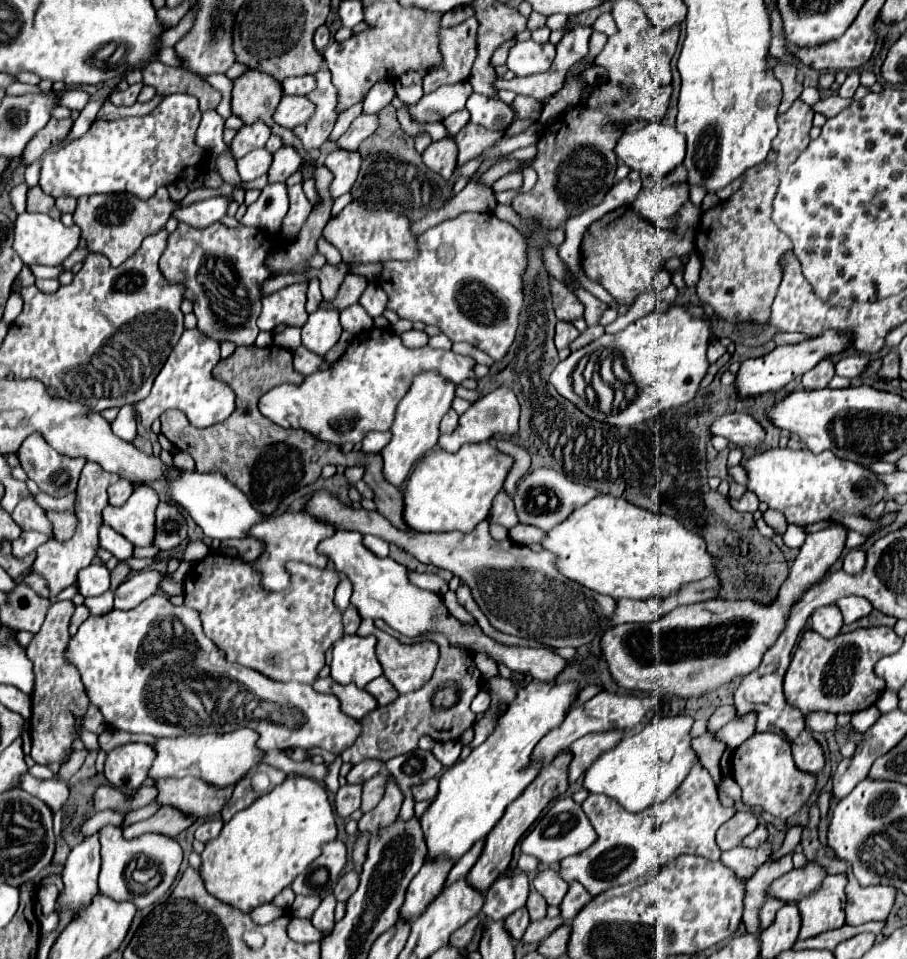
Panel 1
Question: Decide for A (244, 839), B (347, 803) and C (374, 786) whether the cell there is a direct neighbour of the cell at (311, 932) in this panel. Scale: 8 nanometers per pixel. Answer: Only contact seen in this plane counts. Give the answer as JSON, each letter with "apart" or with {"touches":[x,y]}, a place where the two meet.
{"A":"apart","B":"apart","C":"apart"}

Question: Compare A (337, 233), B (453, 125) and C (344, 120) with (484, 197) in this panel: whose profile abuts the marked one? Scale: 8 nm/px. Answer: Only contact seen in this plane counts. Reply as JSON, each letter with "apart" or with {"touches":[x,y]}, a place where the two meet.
{"A":{"touches":[411,229]},"B":"apart","C":"apart"}

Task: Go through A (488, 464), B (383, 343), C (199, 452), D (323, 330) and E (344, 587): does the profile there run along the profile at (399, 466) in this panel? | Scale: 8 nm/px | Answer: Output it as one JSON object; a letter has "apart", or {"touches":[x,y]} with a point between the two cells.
{"A":{"touches":[416,464]},"B":{"touches":[410,386]},"C":{"touches":[382,472]},"D":"apart","E":"apart"}

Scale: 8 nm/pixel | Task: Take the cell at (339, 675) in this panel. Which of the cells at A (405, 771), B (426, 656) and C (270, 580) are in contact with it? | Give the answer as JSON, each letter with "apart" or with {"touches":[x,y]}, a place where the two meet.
{"A":"apart","B":{"touches":[375,648]},"C":"apart"}

